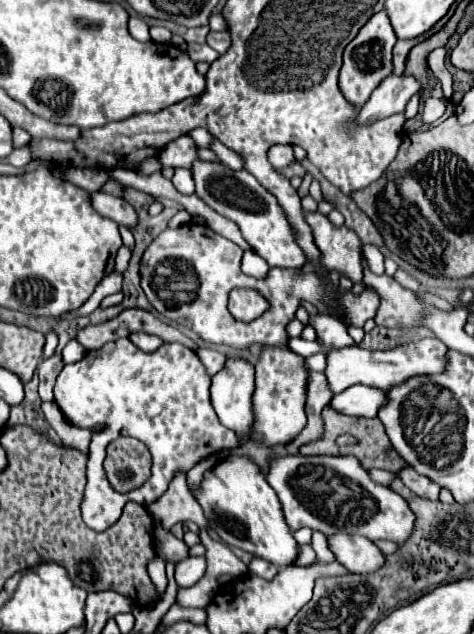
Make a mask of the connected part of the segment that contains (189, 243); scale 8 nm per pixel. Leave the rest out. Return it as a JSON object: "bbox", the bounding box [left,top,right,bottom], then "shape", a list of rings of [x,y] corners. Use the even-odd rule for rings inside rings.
{"bbox":[140,222,378,350],"shape":[[[190,222],[190,224],[184,224],[180,228],[168,228],[144,252],[142,266],[140,266],[142,290],[146,292],[148,302],[162,316],[166,316],[166,318],[170,318],[170,320],[174,320],[174,322],[178,322],[178,324],[194,330],[206,342],[226,344],[226,346],[232,346],[232,348],[238,348],[238,350],[250,348],[252,344],[260,344],[260,346],[286,346],[288,336],[286,336],[286,330],[284,328],[286,328],[286,324],[290,320],[294,320],[296,310],[300,308],[300,304],[304,300],[310,302],[310,304],[314,304],[320,314],[332,316],[332,318],[340,318],[342,322],[348,322],[348,324],[354,324],[354,326],[360,326],[360,328],[378,310],[378,294],[374,290],[364,290],[362,294],[352,294],[352,292],[342,294],[340,288],[338,288],[338,274],[332,274],[332,272],[326,278],[318,278],[318,276],[300,276],[298,270],[290,270],[290,272],[286,272],[286,270],[270,270],[266,280],[250,278],[250,276],[246,276],[240,270],[242,254],[244,254],[244,250],[238,244],[234,244],[228,238],[216,234],[214,230],[210,230],[204,224]],[[232,288],[254,288],[254,290],[258,290],[268,300],[270,308],[260,318],[256,318],[252,322],[234,320],[234,316],[226,308],[226,300],[228,300],[228,294],[230,294]],[[330,292],[334,292],[336,298],[332,298]]]}

